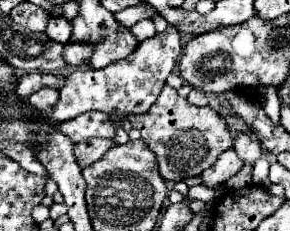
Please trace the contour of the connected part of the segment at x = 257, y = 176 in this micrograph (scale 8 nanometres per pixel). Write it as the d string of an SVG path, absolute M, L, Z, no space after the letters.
M260 156L260 158L254 162L254 174L252 174L254 184L268 188L268 184L270 184L270 180L268 180L268 168L270 168L270 162L266 160L266 156Z

